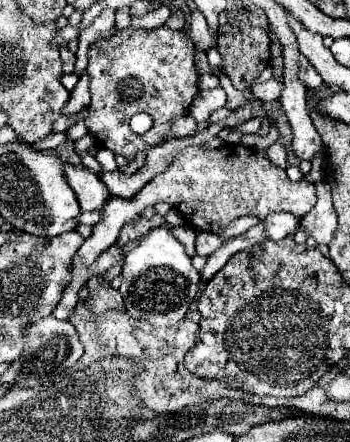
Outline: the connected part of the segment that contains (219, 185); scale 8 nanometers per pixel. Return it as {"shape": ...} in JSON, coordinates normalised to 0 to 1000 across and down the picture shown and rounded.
{"shape":[[[683,326],[683,339],[671,330],[637,330],[620,339],[580,339],[574,330],[534,330],[494,371],[449,394],[380,452],[351,452],[340,443],[323,443],[300,462],[300,480],[283,507],[266,511],[260,538],[237,548],[226,570],[209,584],[209,633],[197,638],[191,656],[180,661],[151,715],[197,724],[197,710],[220,692],[226,674],[220,661],[249,638],[249,606],[277,588],[289,570],[300,570],[311,557],[329,552],[329,538],[340,534],[340,520],[351,507],[363,507],[374,493],[397,489],[414,466],[437,466],[449,457],[483,457],[494,471],[517,480],[529,502],[557,511],[563,520],[586,525],[620,525],[626,516],[643,516],[654,502],[689,489],[734,489],[751,498],[763,484],[780,480],[826,480],[843,493],[866,493],[906,457],[900,421],[877,407],[831,412],[809,380],[780,376],[751,339],[706,335]]]}

